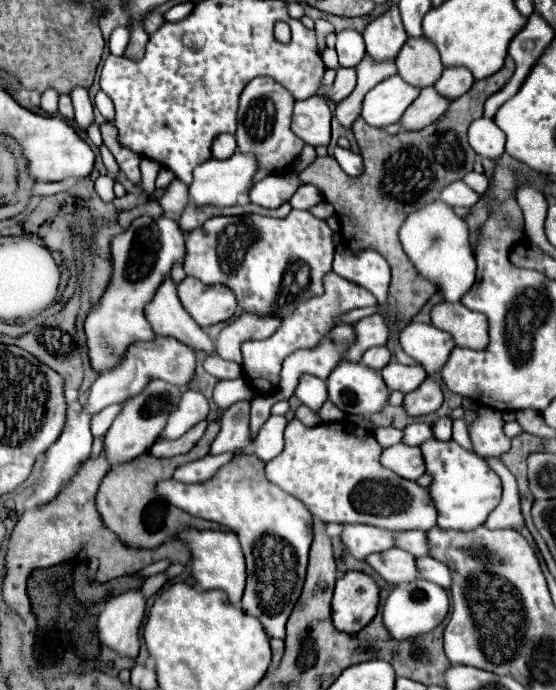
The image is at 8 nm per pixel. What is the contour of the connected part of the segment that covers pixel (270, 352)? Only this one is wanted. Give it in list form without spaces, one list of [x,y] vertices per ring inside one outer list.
[[[334,272],[326,274],[324,278],[324,288],[326,292],[322,296],[310,298],[308,302],[300,304],[300,308],[294,310],[292,316],[282,320],[282,326],[266,340],[252,340],[242,344],[242,356],[244,356],[244,376],[248,378],[250,386],[262,394],[268,394],[276,388],[278,378],[280,378],[280,368],[286,356],[300,348],[312,348],[316,346],[332,328],[332,322],[338,314],[352,310],[352,308],[366,308],[366,306],[378,306],[378,300],[364,288],[360,288],[354,282],[348,282]]]

